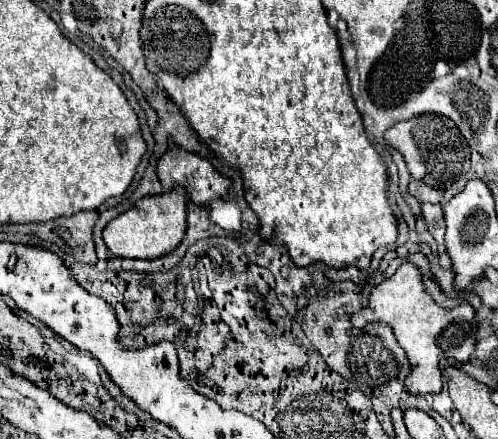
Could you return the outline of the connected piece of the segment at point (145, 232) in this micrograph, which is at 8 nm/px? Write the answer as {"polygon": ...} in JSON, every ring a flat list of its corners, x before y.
{"polygon":[[176,186,176,190,168,194,140,198,130,210,108,222,108,226,104,228,104,242,118,258,156,260,160,256,172,254,180,246,188,226,186,214,188,214,188,194,180,186]]}

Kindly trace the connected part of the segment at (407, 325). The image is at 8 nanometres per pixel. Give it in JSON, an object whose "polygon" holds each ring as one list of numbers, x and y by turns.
{"polygon":[[404,262,394,276,374,286,370,302,364,310,352,314,352,324,386,322,392,326,396,340,406,350,412,364,412,372,406,378,406,390,412,394,434,394,442,390,442,372,438,362,442,358,456,358,458,362,470,360,476,350,476,310,470,302,462,302,454,308,438,306,424,288,422,272,410,262]]}

